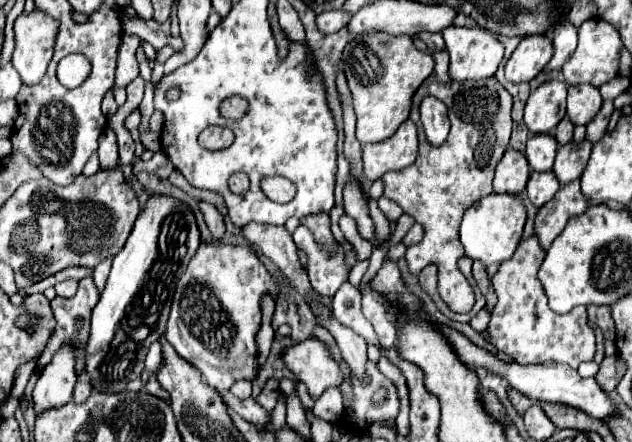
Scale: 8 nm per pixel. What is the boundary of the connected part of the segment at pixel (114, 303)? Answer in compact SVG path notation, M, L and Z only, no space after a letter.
M152 195L140 211L126 245L114 257L106 287L92 311L84 361L94 391L120 393L132 379L142 375L148 347L166 331L176 281L198 247L200 233L188 205L166 195Z

